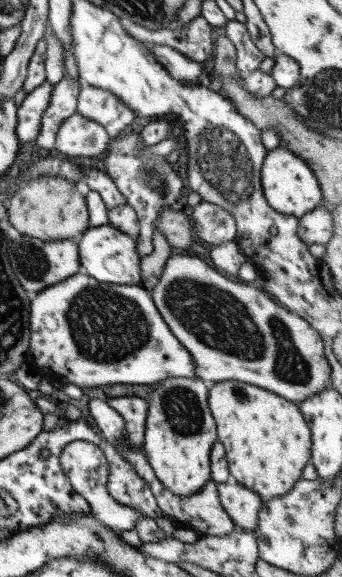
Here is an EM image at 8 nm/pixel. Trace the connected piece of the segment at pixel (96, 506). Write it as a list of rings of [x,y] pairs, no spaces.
[[[73,440],[66,444],[58,455],[62,474],[67,478],[69,485],[77,492],[89,506],[90,516],[101,522],[103,526],[111,531],[127,531],[134,529],[135,521],[144,516],[123,506],[111,499],[105,488],[106,479],[109,476],[106,458],[94,443]]]

